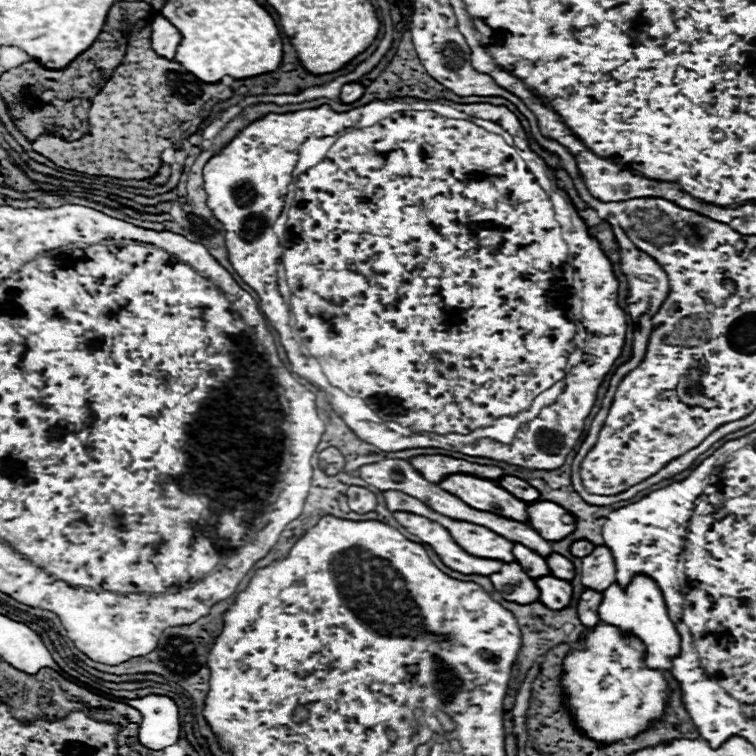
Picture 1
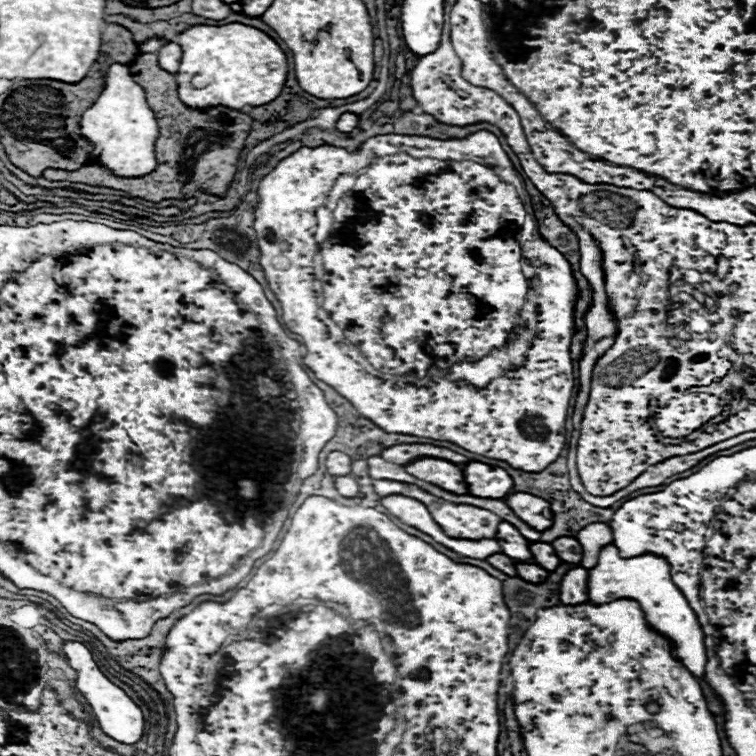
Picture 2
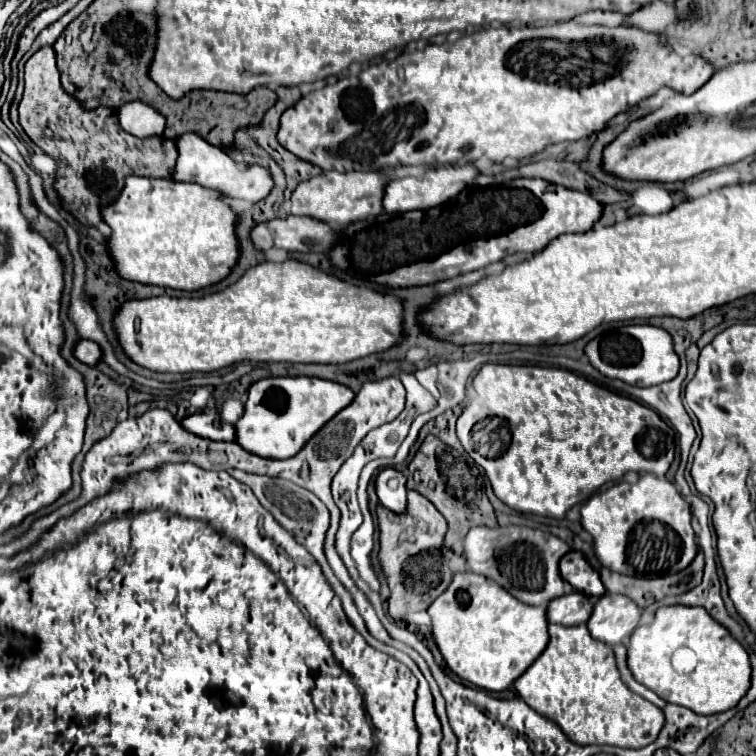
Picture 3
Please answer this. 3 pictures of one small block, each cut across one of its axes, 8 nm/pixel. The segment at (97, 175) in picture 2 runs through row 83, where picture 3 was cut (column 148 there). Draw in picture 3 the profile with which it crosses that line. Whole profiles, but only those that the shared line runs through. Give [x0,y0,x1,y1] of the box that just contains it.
[18,46,176,226]

